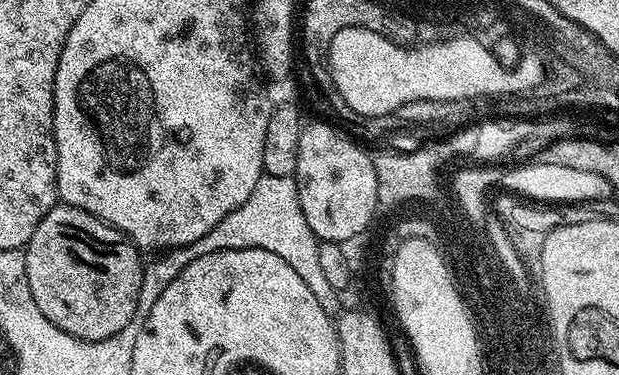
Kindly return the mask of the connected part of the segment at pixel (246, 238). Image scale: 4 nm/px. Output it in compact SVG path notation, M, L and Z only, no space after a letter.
M262 174L260 181L255 185L251 197L239 205L211 233L203 233L199 241L195 241L186 247L175 247L171 251L166 251L153 264L145 267L145 276L143 285L139 293L139 305L137 306L138 316L143 317L151 313L151 305L159 301L159 293L167 289L171 281L184 267L191 265L195 257L203 257L212 251L226 251L227 249L267 249L267 253L275 253L307 281L311 293L323 305L323 309L333 313L338 310L337 299L339 293L327 281L326 274L322 272L322 266L319 265L319 240L314 235L311 225L307 225L307 217L303 217L303 205L299 205L299 193L297 192L297 180L292 175L287 177L275 177L274 175Z

